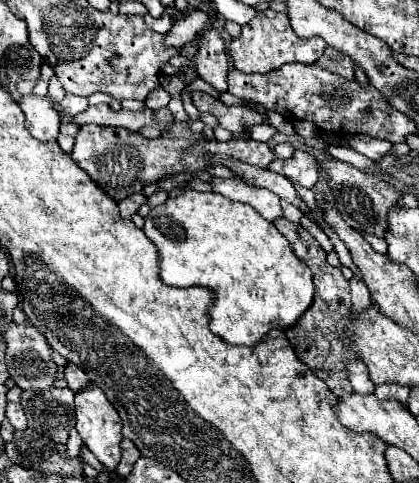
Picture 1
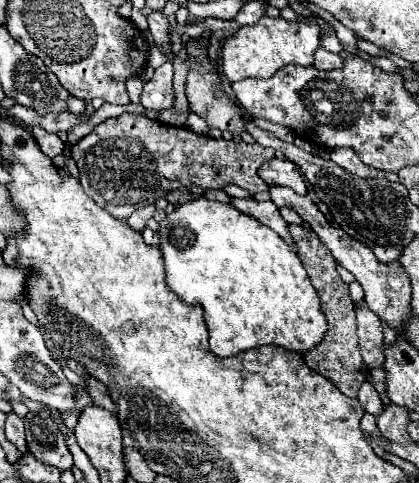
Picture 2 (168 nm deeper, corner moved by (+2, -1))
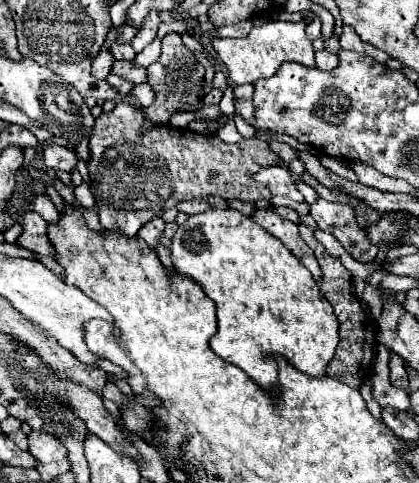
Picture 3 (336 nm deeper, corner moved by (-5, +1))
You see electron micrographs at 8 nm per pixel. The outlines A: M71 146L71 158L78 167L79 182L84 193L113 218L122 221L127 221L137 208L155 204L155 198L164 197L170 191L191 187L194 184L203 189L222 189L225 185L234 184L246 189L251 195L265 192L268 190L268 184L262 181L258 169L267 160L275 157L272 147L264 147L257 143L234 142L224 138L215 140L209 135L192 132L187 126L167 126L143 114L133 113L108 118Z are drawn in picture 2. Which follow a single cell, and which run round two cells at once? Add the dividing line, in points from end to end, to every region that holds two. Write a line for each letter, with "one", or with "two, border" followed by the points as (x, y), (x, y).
A: one

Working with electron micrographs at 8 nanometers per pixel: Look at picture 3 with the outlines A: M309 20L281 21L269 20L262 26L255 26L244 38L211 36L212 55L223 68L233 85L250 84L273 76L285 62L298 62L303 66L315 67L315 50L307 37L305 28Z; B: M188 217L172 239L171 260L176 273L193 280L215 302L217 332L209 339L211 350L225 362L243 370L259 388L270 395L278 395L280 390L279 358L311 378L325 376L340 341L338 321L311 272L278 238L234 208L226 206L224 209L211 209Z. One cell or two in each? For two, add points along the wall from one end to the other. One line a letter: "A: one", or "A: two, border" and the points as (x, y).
A: one
B: one

